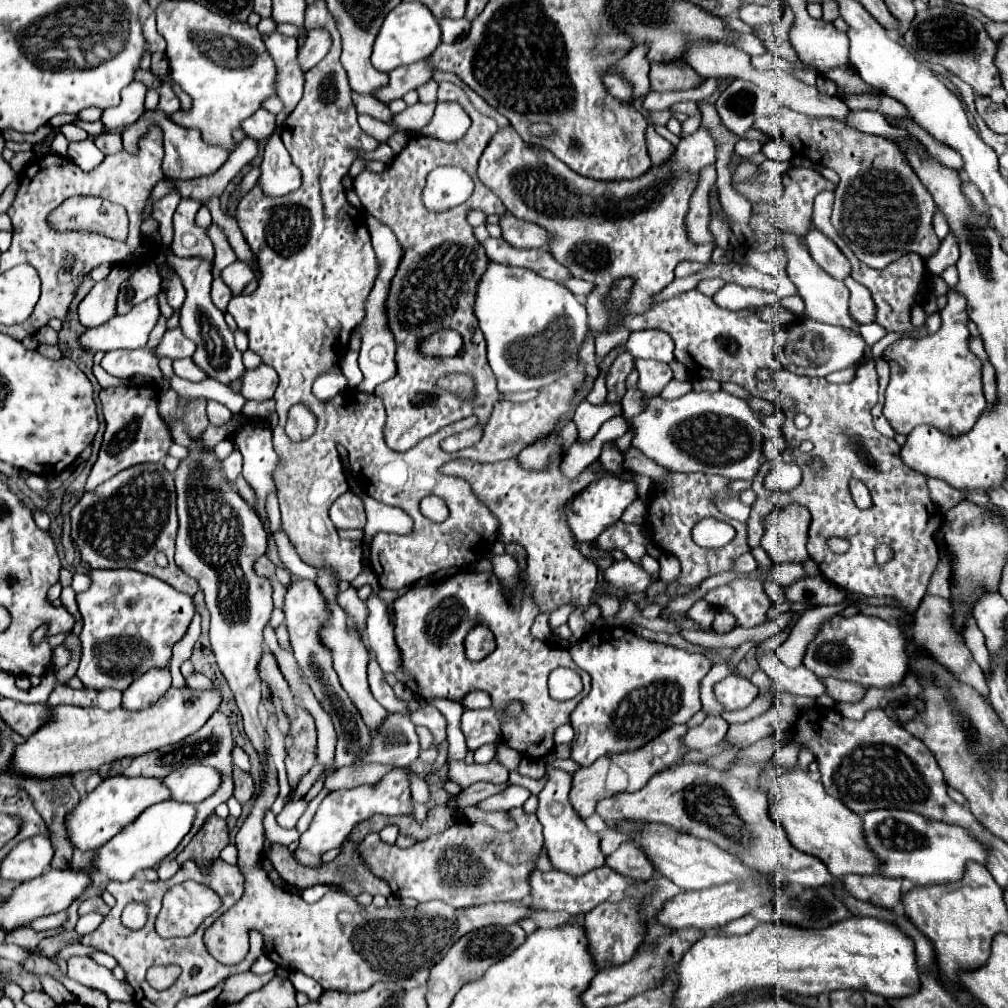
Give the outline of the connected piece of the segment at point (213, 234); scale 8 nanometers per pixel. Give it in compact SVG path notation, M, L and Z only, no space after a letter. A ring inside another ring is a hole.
M212 223L212 225L206 229L206 233L208 233L208 237L214 241L214 249L216 249L216 271L214 271L214 277L218 277L224 267L228 267L230 263L236 261L236 253L234 253L234 249L232 249L230 243L228 243L226 233L224 233L218 225Z

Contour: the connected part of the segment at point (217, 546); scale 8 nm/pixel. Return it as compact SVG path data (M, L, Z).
M202 443L188 447L190 457L180 461L174 473L178 491L178 537L176 565L198 581L210 611L210 643L216 663L226 677L238 709L244 717L244 731L260 759L270 759L268 737L258 717L260 687L258 663L262 657L262 631L272 615L272 585L266 577L256 577L252 563L266 553L266 533L252 507L230 487L220 471L214 453L204 451Z

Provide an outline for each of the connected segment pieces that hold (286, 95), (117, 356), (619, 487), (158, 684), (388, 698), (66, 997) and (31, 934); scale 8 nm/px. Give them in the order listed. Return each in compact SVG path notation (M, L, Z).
M272 33L264 37L266 49L272 55L276 63L276 97L284 103L284 109L276 115L278 127L284 123L286 115L296 107L302 95L302 85L304 85L304 73L300 71L296 63L296 49L298 41L294 37L286 37L282 33Z
M126 349L126 351L108 351L100 363L110 375L120 379L130 379L132 375L152 377L156 383L162 381L162 372L158 359L148 355L148 349Z
M604 477L600 481L594 481L592 485L588 485L584 491L580 491L566 509L568 515L568 525L574 533L576 541L594 541L602 531L606 531L610 525L614 525L622 513L626 511L626 507L636 501L638 491L636 491L636 483L620 479L620 477Z
M154 667L148 673L144 673L140 679L136 679L136 683L132 683L126 691L124 691L124 699L122 699L122 707L130 709L130 711L138 711L144 707L150 707L152 703L156 703L156 699L160 699L160 695L166 693L166 689L172 685L172 675L168 667Z
M372 653L372 663L368 665L368 681L370 681L370 691L372 691L372 697L382 705L386 707L386 711L408 711L406 703L404 701L398 701L392 687L386 683L384 679L384 673L382 669L378 667L376 663L376 657Z
M38 977L44 991L56 1001L56 1003L70 1003L74 1001L74 995L62 985L62 983L56 983L56 979L48 979L48 977Z
M62 927L43 932L36 932L30 928L19 928L7 933L5 936L5 942L19 945L24 949L33 949L37 947L40 941L44 938L62 934L64 931L65 930Z

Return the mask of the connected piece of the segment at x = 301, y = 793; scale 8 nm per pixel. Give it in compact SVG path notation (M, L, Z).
M316 762L310 771L301 778L297 788L292 794L291 800L295 802L304 798L312 785L320 778L321 774L325 772L326 768Z

